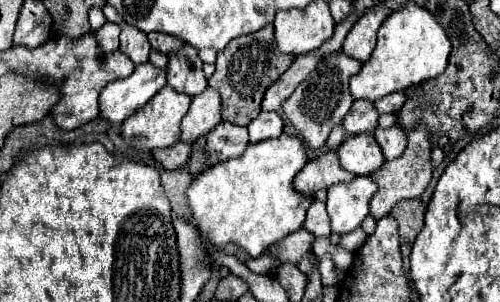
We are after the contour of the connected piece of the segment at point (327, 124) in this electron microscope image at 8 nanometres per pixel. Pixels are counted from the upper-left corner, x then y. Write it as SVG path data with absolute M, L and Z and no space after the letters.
M343 52L329 54L297 88L295 92L283 102L281 110L287 118L289 126L293 126L299 138L313 150L321 148L329 136L329 132L341 124L347 110L353 104L353 96L349 92L349 78L361 70L361 62L345 56Z

